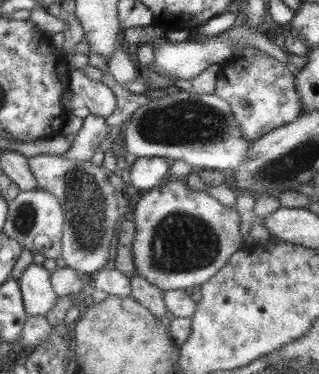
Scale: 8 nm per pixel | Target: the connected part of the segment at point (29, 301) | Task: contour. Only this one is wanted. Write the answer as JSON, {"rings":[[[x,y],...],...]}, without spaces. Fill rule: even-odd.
{"rings":[[[31,263],[17,281],[27,316],[45,316],[57,297],[50,285],[49,272],[41,265]]]}

